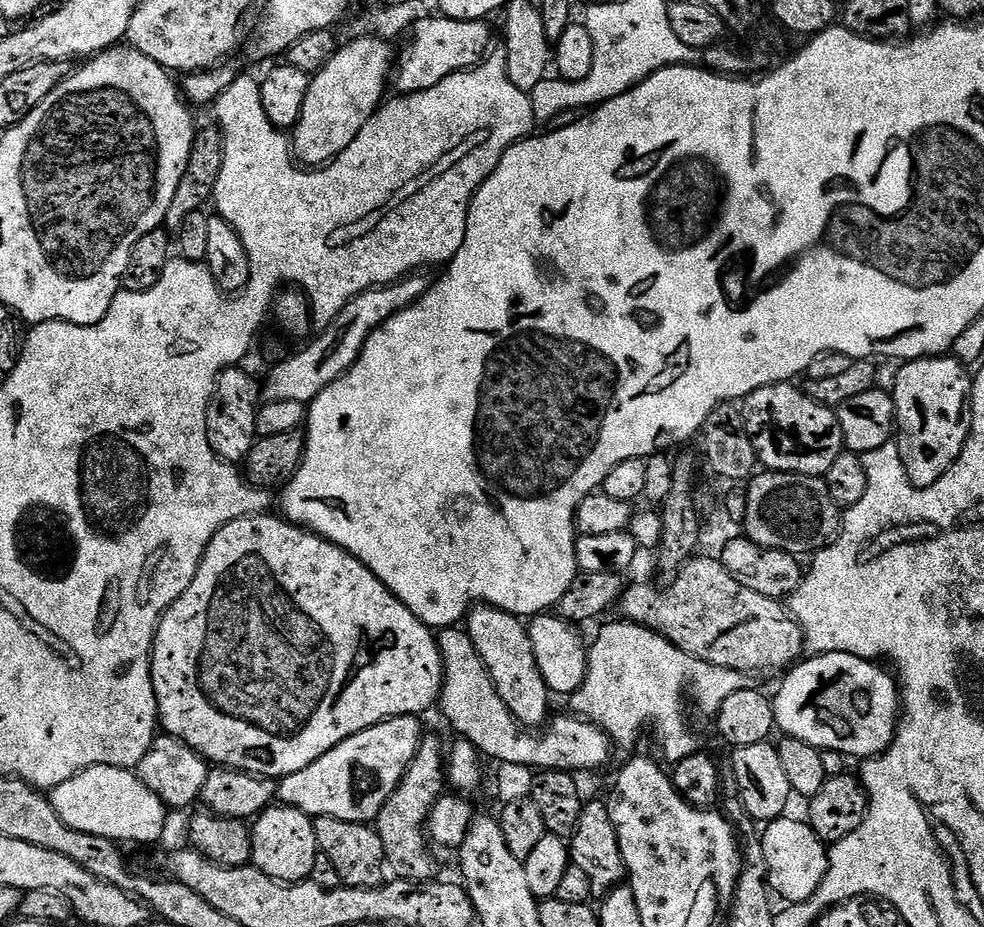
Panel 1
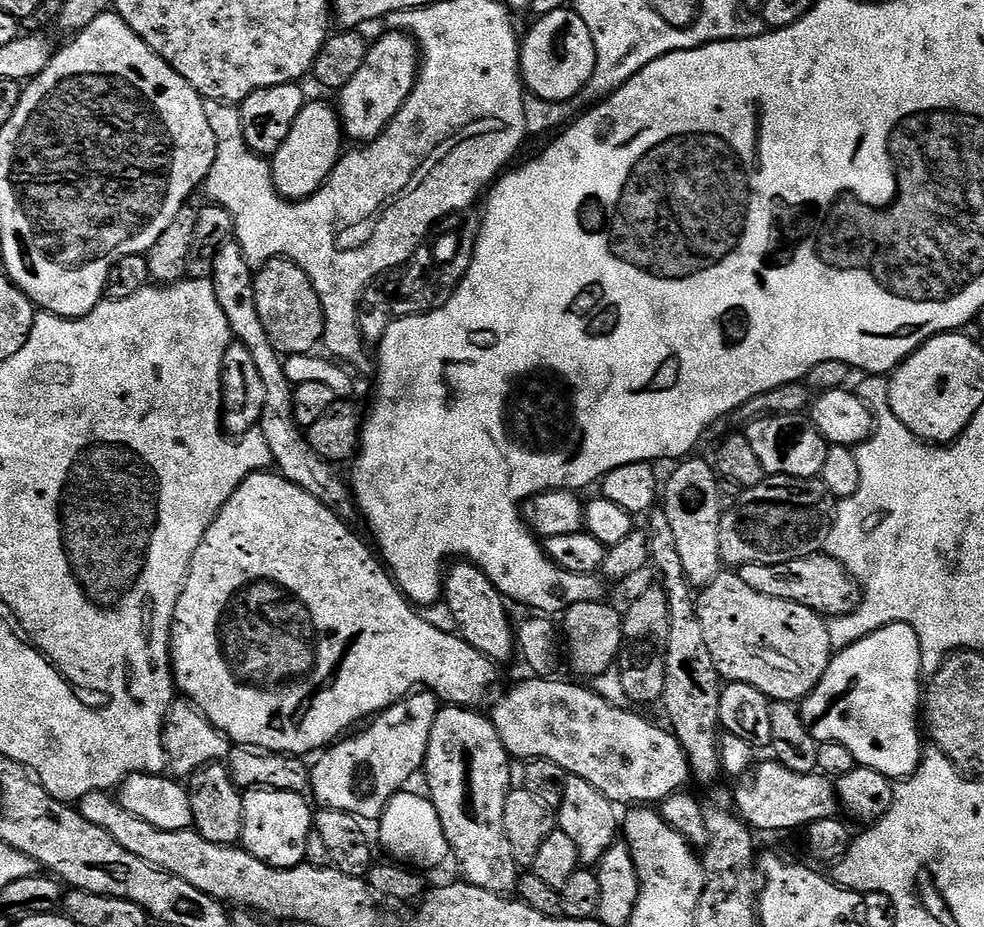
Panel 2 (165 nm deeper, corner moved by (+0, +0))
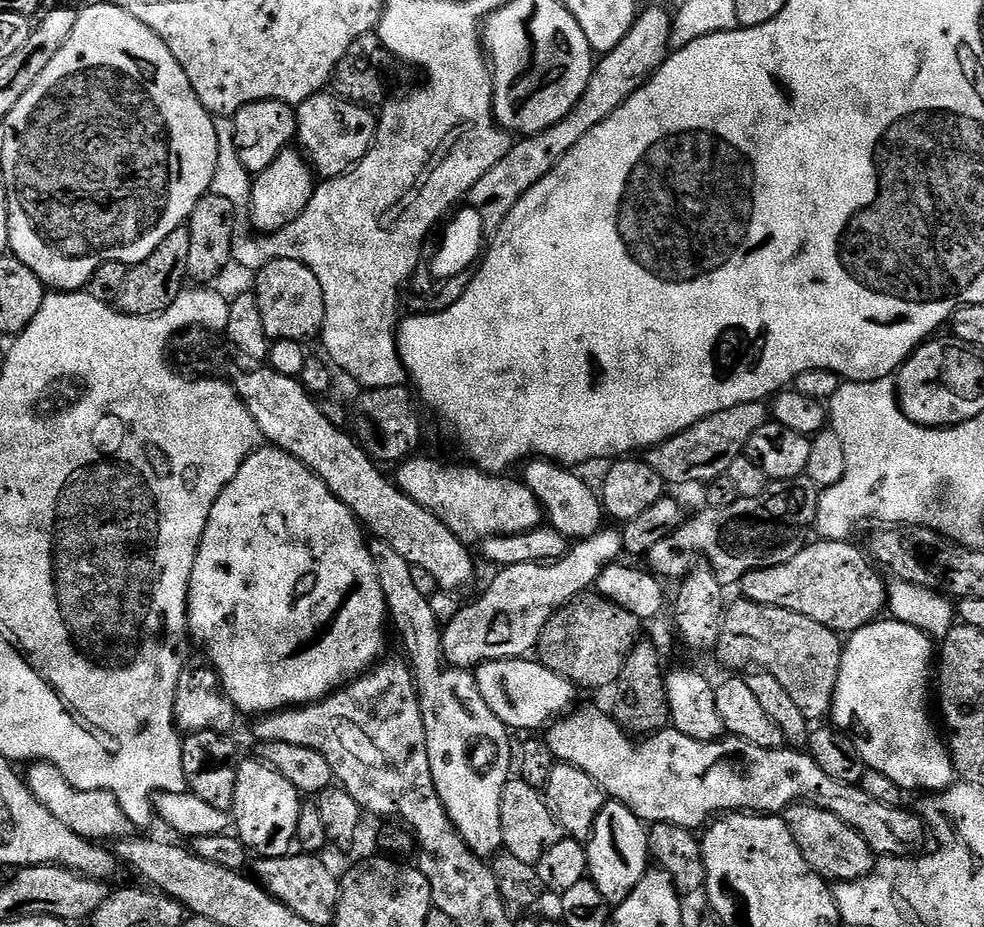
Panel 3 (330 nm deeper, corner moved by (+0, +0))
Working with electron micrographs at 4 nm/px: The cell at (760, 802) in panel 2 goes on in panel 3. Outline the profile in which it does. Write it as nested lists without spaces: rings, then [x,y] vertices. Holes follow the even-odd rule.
[[[578,708],[559,717],[547,729],[550,750],[559,763],[586,770],[598,782],[605,797],[625,804],[649,825],[673,824],[700,830],[721,814],[780,814],[792,804],[805,803],[838,814],[846,826],[862,834],[866,846],[877,857],[912,858],[923,849],[920,847],[924,836],[926,840],[926,825],[915,811],[882,806],[882,802],[870,798],[859,784],[830,778],[807,751],[787,746],[763,748],[735,738],[700,744],[671,726],[645,735],[636,748],[637,741],[607,711]]]

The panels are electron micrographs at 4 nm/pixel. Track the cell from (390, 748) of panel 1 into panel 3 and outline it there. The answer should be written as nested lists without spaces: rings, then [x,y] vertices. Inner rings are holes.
[[[608,526],[590,538],[573,543],[563,558],[554,560],[551,564],[523,564],[499,569],[495,573],[497,576],[493,578],[492,585],[473,604],[466,605],[449,624],[447,621],[443,625],[444,663],[453,668],[472,670],[491,660],[515,660],[527,657],[531,653],[528,651],[531,648],[533,651],[539,645],[542,630],[546,622],[550,622],[552,615],[576,596],[589,591],[608,565],[617,563],[621,559],[623,552],[624,543],[620,532]]]

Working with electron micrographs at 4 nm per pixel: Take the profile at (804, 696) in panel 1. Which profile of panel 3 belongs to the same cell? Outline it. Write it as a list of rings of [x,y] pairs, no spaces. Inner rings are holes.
[[[881,618],[871,624],[868,624],[865,628],[860,628],[858,631],[851,633],[847,637],[846,643],[843,645],[841,654],[840,654],[840,669],[838,670],[838,686],[834,690],[834,702],[832,703],[832,710],[830,713],[830,720],[835,727],[839,728],[841,732],[846,732],[849,738],[854,742],[854,746],[858,746],[858,754],[862,754],[862,758],[864,759],[865,769],[873,768],[874,770],[878,770],[878,774],[886,774],[886,778],[892,779],[894,782],[898,782],[898,786],[902,786],[909,793],[912,792],[920,792],[919,794],[935,794],[938,792],[944,791],[945,788],[949,788],[952,783],[957,779],[956,772],[952,769],[952,756],[948,752],[947,743],[942,739],[941,733],[938,731],[936,733],[936,728],[932,725],[932,716],[928,713],[928,667],[933,667],[934,664],[934,644],[932,648],[933,641],[930,637],[925,634],[922,630],[918,630],[914,626],[910,626],[909,624],[903,624],[900,620],[894,620],[891,618]]]

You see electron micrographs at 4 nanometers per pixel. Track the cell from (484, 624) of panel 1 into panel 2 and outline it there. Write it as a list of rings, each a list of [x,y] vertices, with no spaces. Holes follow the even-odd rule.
[[[467,562],[453,563],[444,577],[442,600],[443,603],[448,603],[449,614],[452,615],[453,622],[460,627],[460,639],[474,646],[474,650],[478,650],[500,666],[503,666],[512,655],[517,655],[516,632],[514,624],[512,628],[511,618],[508,617],[509,605],[506,598],[496,589],[494,582],[490,582],[490,578],[482,574],[478,566]]]

